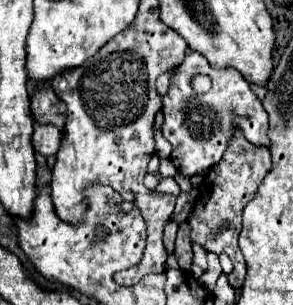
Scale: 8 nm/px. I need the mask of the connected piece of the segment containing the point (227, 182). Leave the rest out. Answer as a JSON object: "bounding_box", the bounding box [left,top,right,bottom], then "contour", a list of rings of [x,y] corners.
{"bounding_box":[188,128,272,288],"contour":[[[236,128],[232,132],[232,138],[228,142],[228,148],[222,156],[222,160],[210,168],[208,178],[204,182],[204,194],[196,200],[192,214],[188,218],[192,228],[192,242],[200,244],[206,252],[226,252],[234,264],[232,274],[228,276],[228,282],[232,288],[240,288],[246,276],[246,264],[242,250],[238,246],[238,234],[242,230],[242,208],[254,198],[258,186],[262,184],[264,176],[272,168],[270,154],[266,146],[250,144],[244,134]]]}

